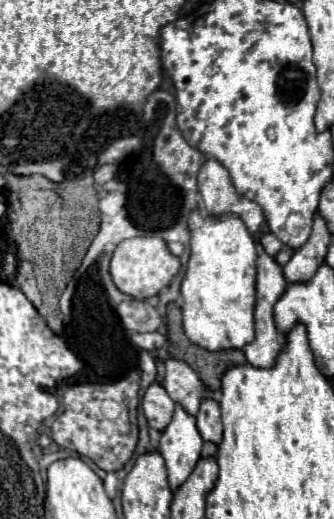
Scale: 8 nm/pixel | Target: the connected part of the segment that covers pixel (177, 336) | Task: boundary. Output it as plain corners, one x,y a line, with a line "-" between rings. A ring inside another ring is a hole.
176,302
168,304
166,324
168,324
168,340
174,346
174,356
188,362
188,366
202,378
204,386
210,390
220,390
220,376
228,368
246,362
244,352
236,348
224,350
222,354
222,352
210,352
200,346
194,346
182,330
182,314

